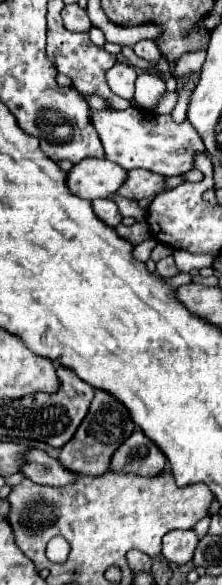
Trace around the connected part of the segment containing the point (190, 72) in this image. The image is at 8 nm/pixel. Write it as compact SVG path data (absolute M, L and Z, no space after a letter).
M206 45L200 47L200 49L196 49L194 53L186 53L186 55L182 55L176 64L174 71L174 75L178 77L178 81L182 81L184 77L190 77L200 73L205 58Z

